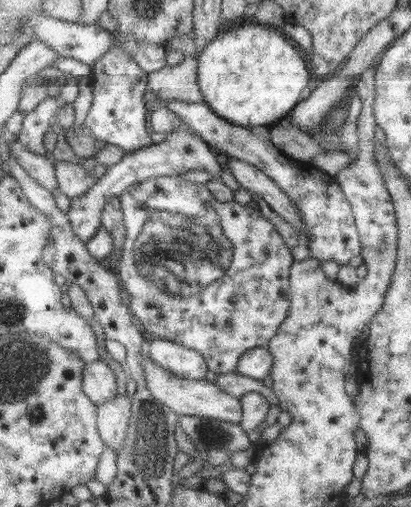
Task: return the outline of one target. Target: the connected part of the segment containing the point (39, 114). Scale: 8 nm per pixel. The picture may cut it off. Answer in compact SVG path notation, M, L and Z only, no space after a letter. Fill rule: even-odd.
M46 97L28 116L24 117L17 137L20 139L20 143L24 143L25 149L39 155L46 155L42 137L46 131L49 131L49 123L56 116L58 109L56 102L52 98Z

